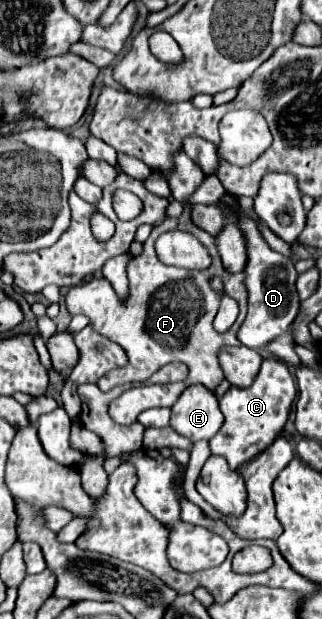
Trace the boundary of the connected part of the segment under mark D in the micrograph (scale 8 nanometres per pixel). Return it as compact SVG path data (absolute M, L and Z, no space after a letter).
M235 215L233 223L241 229L241 233L245 235L245 243L247 243L247 251L249 251L249 261L245 263L245 287L249 293L249 311L247 317L241 325L241 329L237 331L237 339L251 349L261 349L267 343L271 343L273 339L277 339L279 335L283 335L291 323L295 321L297 313L299 313L299 297L297 297L297 289L295 289L295 281L297 281L297 271L293 267L293 261L287 259L281 253L275 253L267 241L261 235L261 221L259 219L251 219L247 215Z

